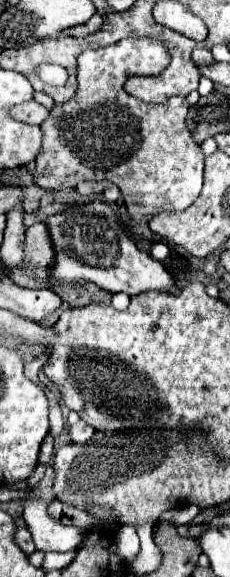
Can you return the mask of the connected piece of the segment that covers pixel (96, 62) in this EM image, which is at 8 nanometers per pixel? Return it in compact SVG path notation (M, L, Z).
M127 37L127 39L121 39L113 45L107 45L103 49L89 49L89 51L83 51L77 59L77 93L75 97L71 97L69 101L65 103L55 103L55 107L49 111L49 117L43 121L41 125L41 131L43 131L43 143L41 143L41 149L37 153L37 167L35 167L35 181L43 187L43 189L75 189L75 185L79 181L95 181L95 179L111 179L111 183L115 183L123 197L125 197L125 205L127 205L127 211L129 215L137 221L137 223L147 223L149 217L153 217L155 213L159 211L183 211L187 209L201 193L201 187L203 187L203 153L201 153L201 147L193 141L189 129L187 129L187 113L189 113L189 103L185 97L171 97L169 101L161 103L161 105L149 105L149 103L143 103L135 97L127 97L127 93L123 91L123 83L127 81L127 77L133 77L133 75L159 75L165 67L169 67L171 59L169 59L169 53L167 53L167 43L163 39L157 39L157 37Z

